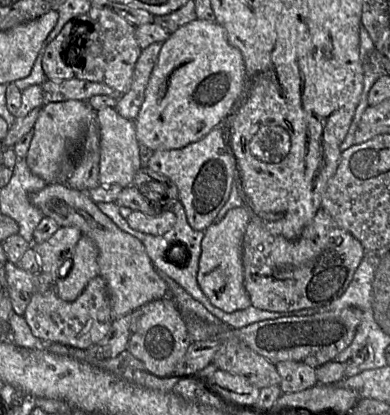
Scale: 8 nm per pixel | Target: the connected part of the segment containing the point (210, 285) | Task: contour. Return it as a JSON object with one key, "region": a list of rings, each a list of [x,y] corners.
{"region":[[[246,205],[234,207],[221,221],[215,221],[204,230],[197,282],[210,302],[225,312],[244,310],[251,306],[249,294],[244,286],[242,261],[243,237],[250,219]]]}

